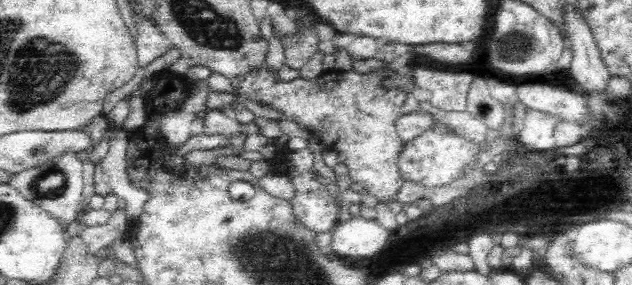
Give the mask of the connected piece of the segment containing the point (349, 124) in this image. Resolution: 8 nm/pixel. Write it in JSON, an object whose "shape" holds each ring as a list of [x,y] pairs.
{"shape":[[[268,65],[254,66],[246,73],[229,77],[230,85],[236,89],[238,97],[256,101],[262,107],[270,107],[280,111],[284,117],[292,119],[307,127],[317,141],[324,143],[325,149],[332,150],[338,154],[339,163],[344,164],[349,171],[349,176],[362,185],[379,202],[396,202],[398,191],[402,187],[404,178],[400,172],[400,155],[404,153],[406,144],[398,135],[395,128],[396,120],[402,116],[402,105],[405,105],[407,92],[400,87],[384,88],[382,81],[392,75],[392,71],[374,70],[368,73],[357,71],[326,71],[317,78],[295,78],[291,81],[280,81],[278,71],[268,70]]]}

